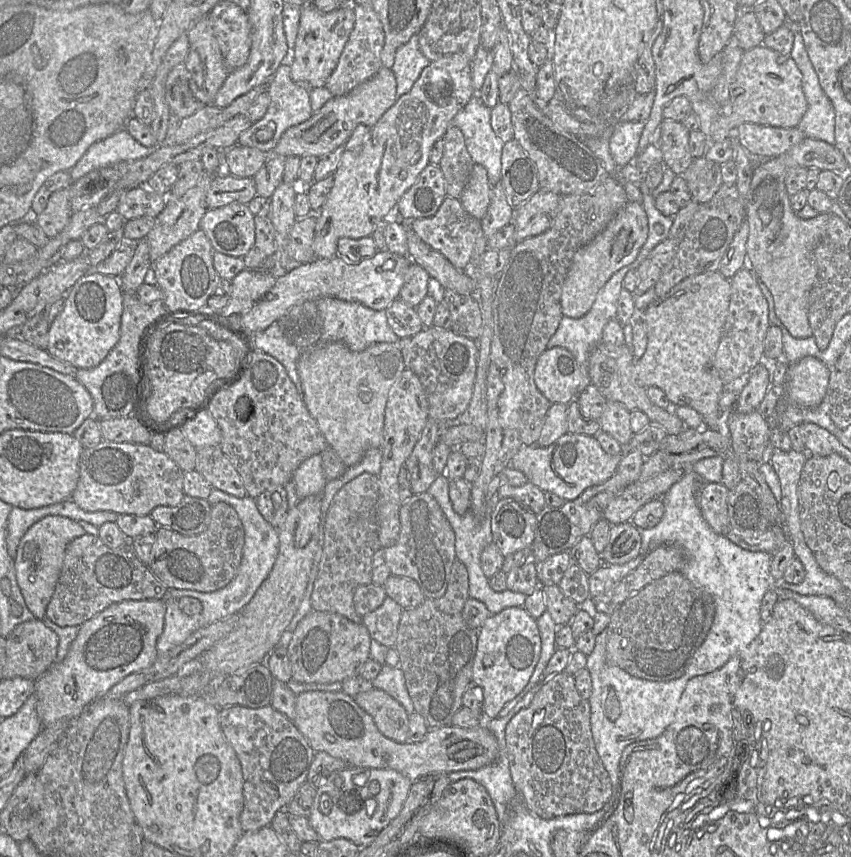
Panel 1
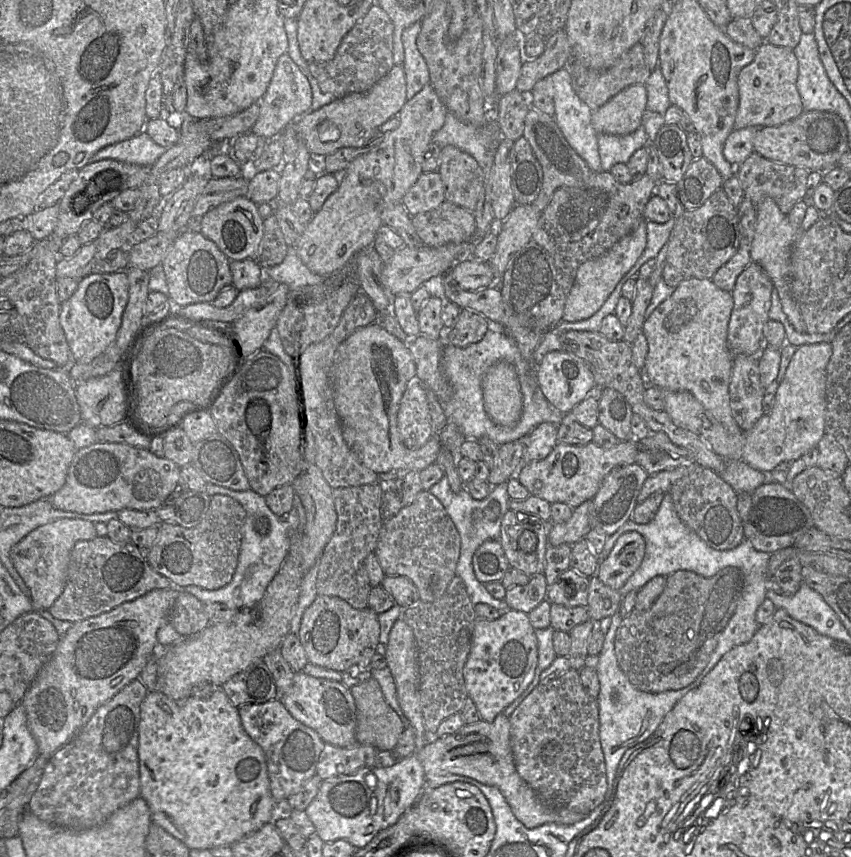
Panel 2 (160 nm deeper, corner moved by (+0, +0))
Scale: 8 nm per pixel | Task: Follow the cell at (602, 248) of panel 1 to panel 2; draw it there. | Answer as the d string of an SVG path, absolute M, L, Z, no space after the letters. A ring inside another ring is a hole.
M642 221L636 230L617 242L604 255L582 263L576 273L574 284L567 297L562 320L577 322L588 319L605 303L622 277L635 265L647 243L646 222Z

